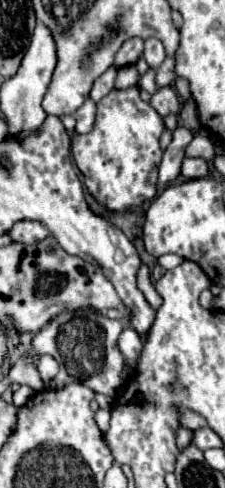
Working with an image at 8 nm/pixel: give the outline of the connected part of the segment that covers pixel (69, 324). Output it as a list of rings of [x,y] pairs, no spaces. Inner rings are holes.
[[[92,309],[80,311],[64,311],[56,315],[44,329],[40,329],[32,337],[30,355],[52,355],[60,363],[60,371],[56,379],[50,381],[50,389],[60,389],[68,383],[82,383],[90,387],[94,393],[116,395],[124,385],[120,371],[124,367],[124,357],[118,349],[118,335],[122,333],[124,325],[130,325],[130,317],[122,319],[108,319]]]

